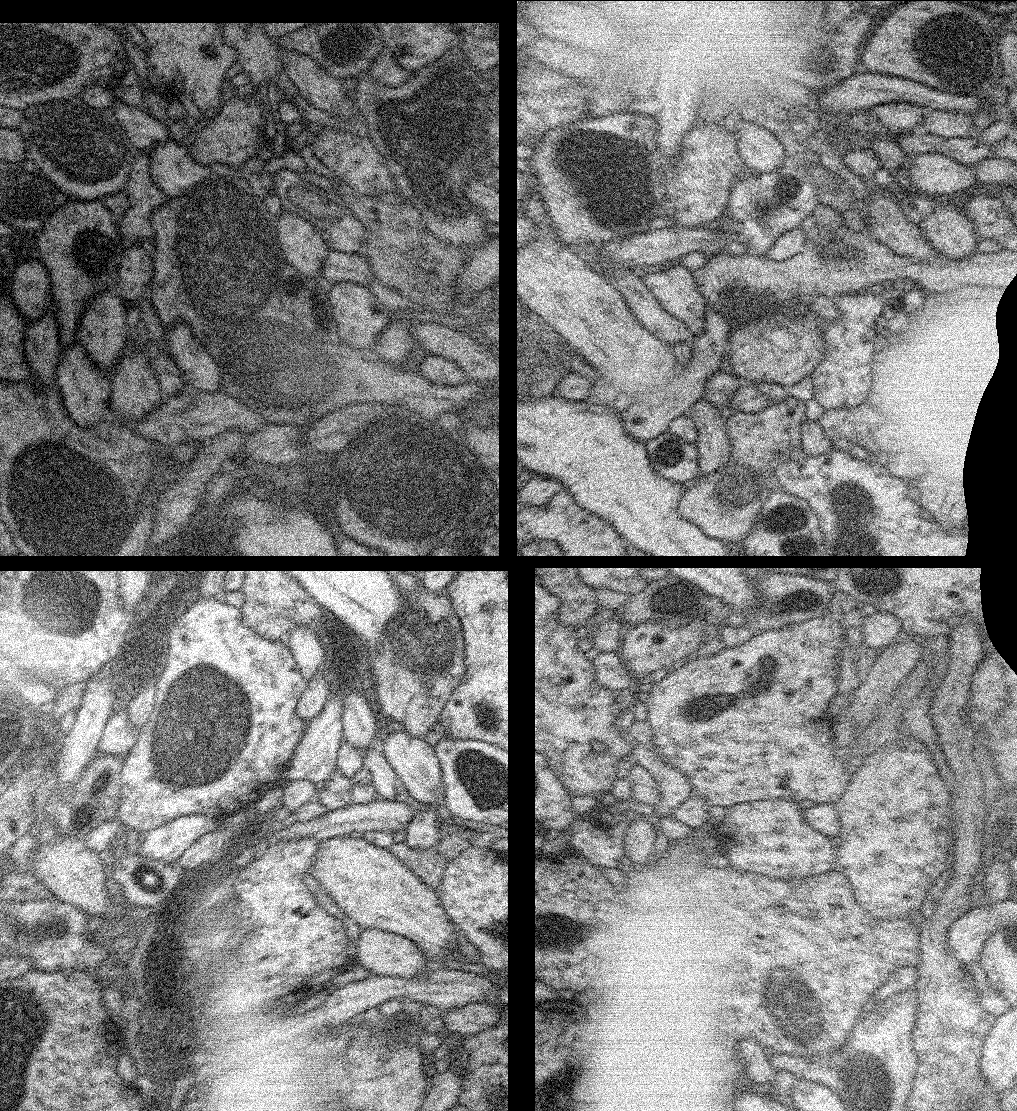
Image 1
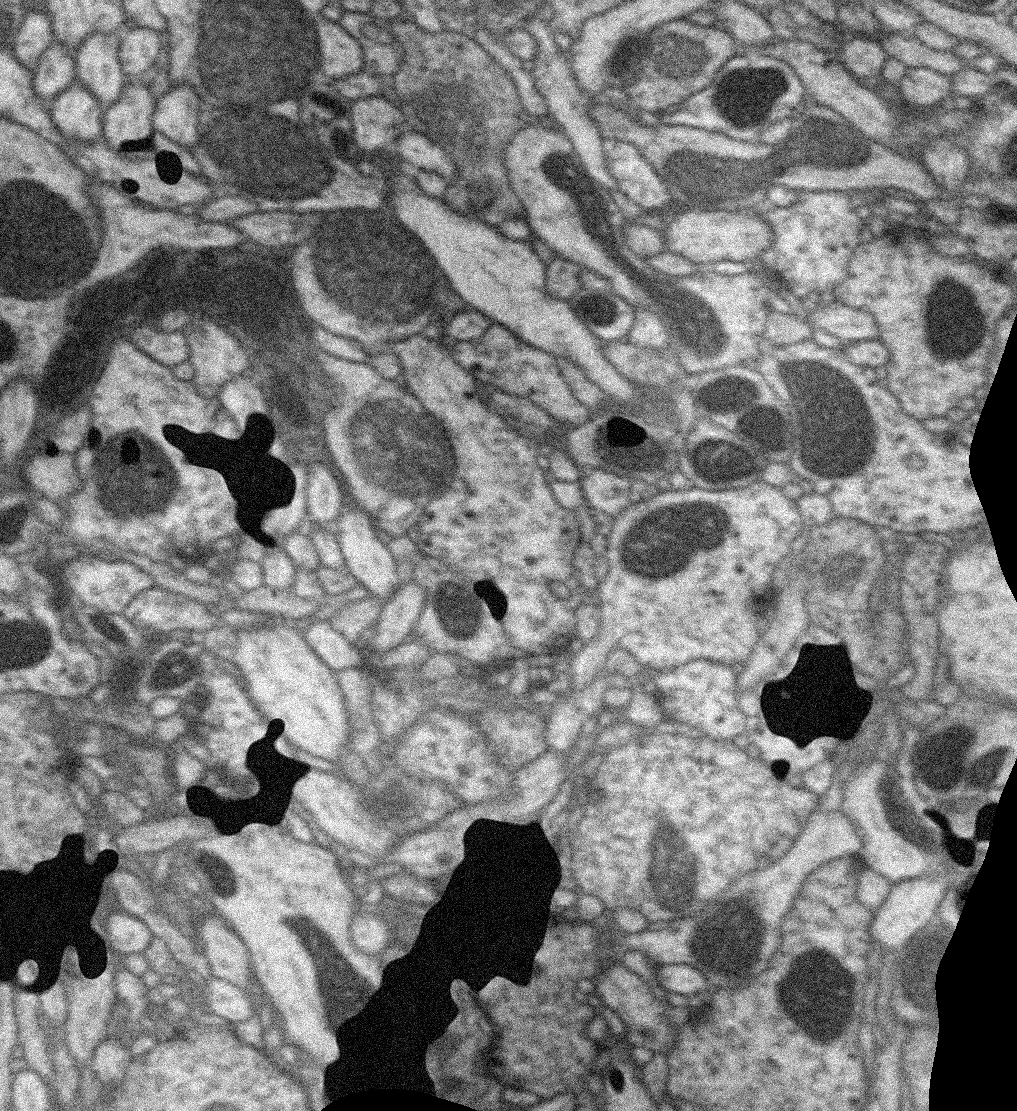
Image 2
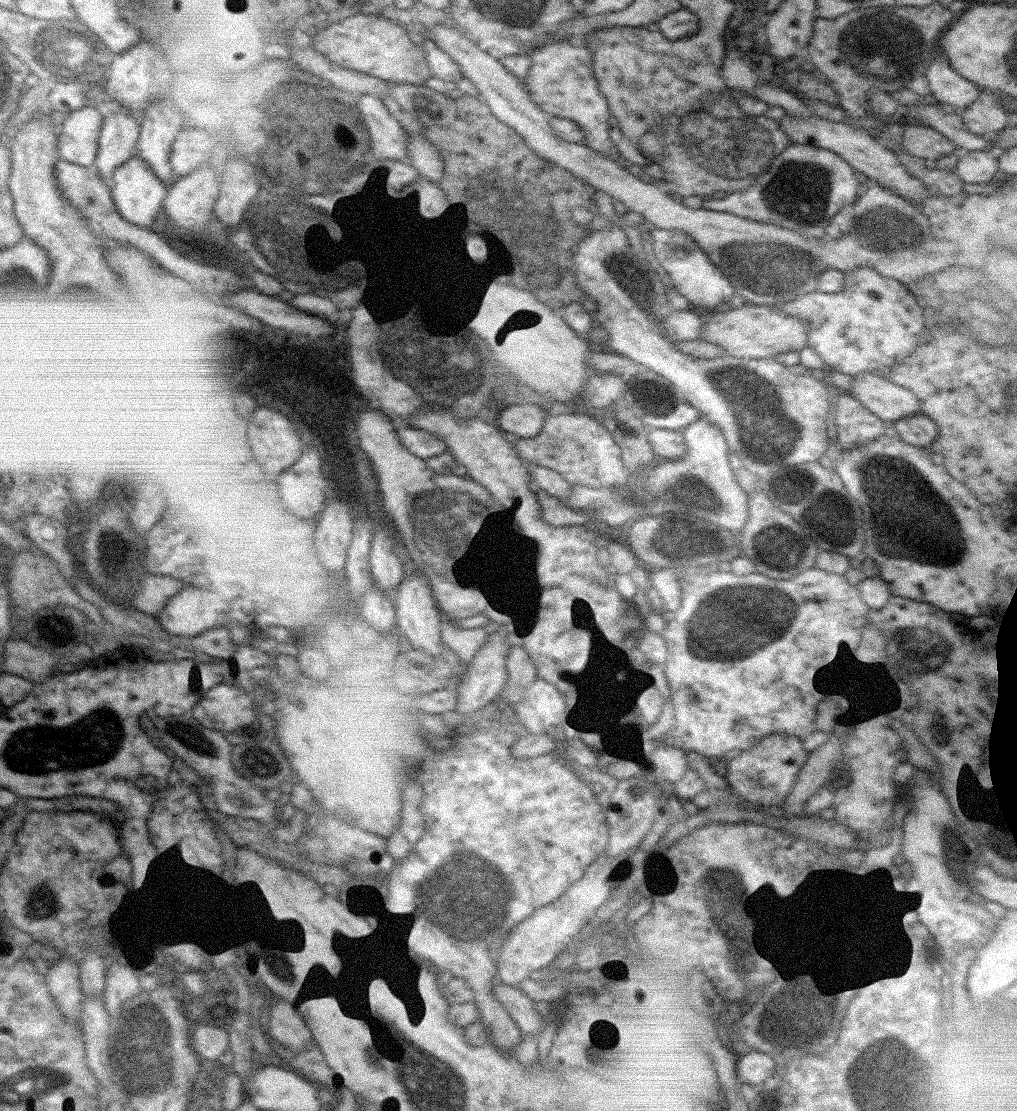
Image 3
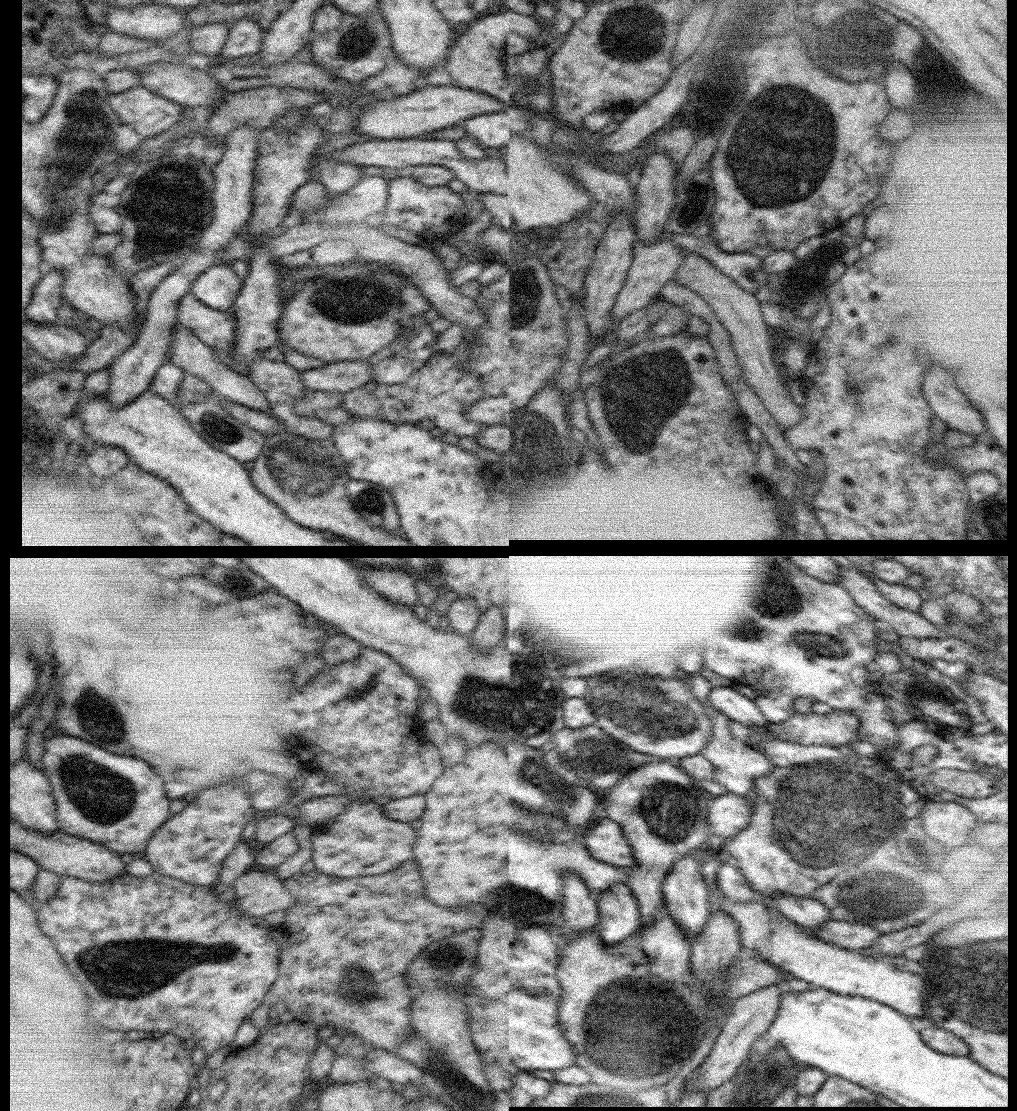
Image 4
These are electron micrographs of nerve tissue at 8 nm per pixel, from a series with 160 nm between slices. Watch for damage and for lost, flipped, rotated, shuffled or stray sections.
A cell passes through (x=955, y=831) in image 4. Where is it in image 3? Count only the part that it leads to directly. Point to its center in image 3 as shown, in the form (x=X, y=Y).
(x=389, y=141)

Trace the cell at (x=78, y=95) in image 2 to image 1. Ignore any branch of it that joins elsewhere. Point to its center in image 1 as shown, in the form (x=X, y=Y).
(x=86, y=391)

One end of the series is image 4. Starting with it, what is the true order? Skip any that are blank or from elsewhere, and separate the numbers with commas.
4, 1, 2, 3

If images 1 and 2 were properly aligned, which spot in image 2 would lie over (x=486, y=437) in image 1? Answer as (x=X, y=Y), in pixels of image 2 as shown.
(x=444, y=247)

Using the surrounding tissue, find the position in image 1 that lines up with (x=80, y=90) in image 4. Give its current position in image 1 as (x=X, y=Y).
(x=448, y=51)

